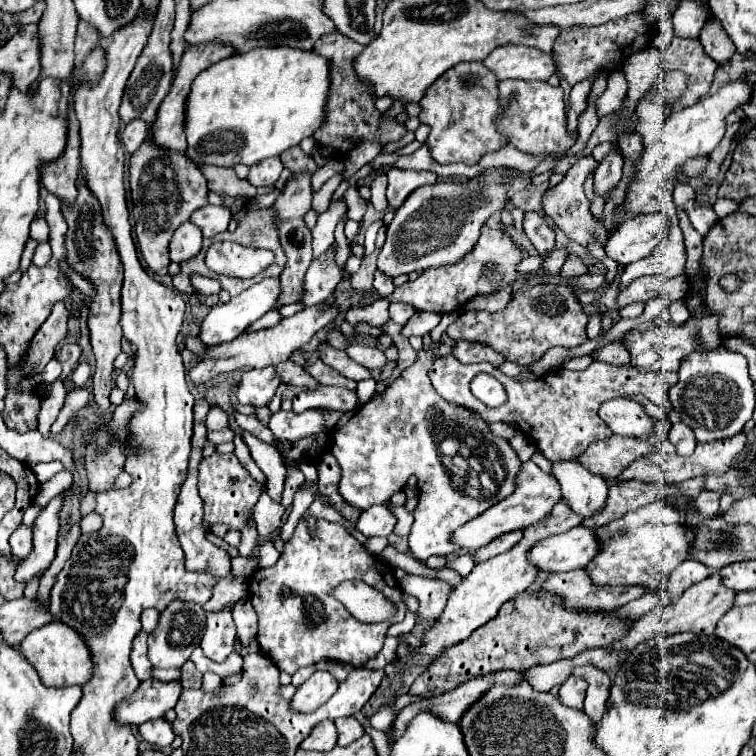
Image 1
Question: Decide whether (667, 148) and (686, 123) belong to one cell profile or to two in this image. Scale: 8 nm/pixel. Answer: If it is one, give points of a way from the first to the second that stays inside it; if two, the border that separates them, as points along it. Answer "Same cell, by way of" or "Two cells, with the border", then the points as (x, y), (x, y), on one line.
Same cell, by way of (674, 136)

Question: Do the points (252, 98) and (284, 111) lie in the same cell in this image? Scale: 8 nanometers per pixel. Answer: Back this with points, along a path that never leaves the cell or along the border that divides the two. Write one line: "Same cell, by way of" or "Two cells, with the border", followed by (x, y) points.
Same cell, by way of (268, 108)

